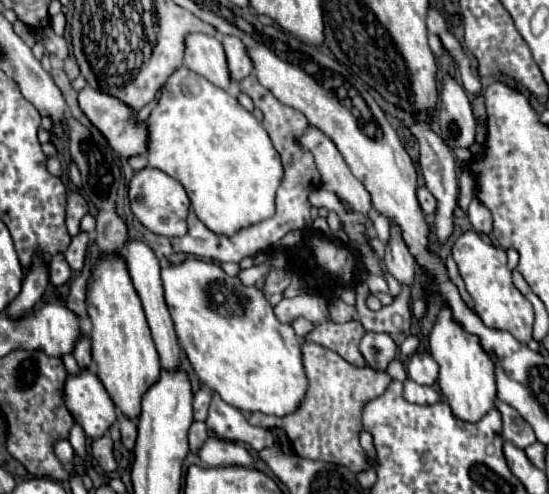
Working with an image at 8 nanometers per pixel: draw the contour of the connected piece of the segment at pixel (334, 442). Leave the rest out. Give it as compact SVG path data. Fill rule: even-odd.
M303 343L303 367L307 373L307 393L297 411L285 417L273 417L265 413L251 413L249 423L265 429L283 429L291 443L291 449L305 459L325 461L343 465L353 473L367 469L365 451L359 445L361 433L361 409L367 401L379 397L387 389L387 379L391 379L385 371L373 371L369 367L355 367L339 357L335 351L325 349L317 343Z

